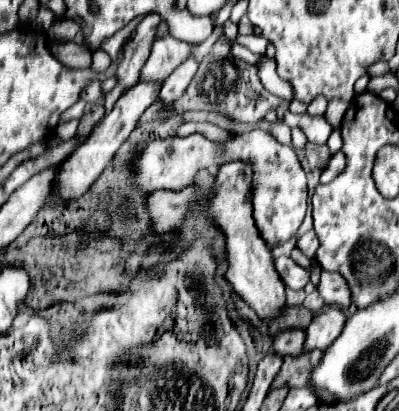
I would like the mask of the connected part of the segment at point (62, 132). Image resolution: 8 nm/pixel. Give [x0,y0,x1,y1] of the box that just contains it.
[54,120,80,142]

